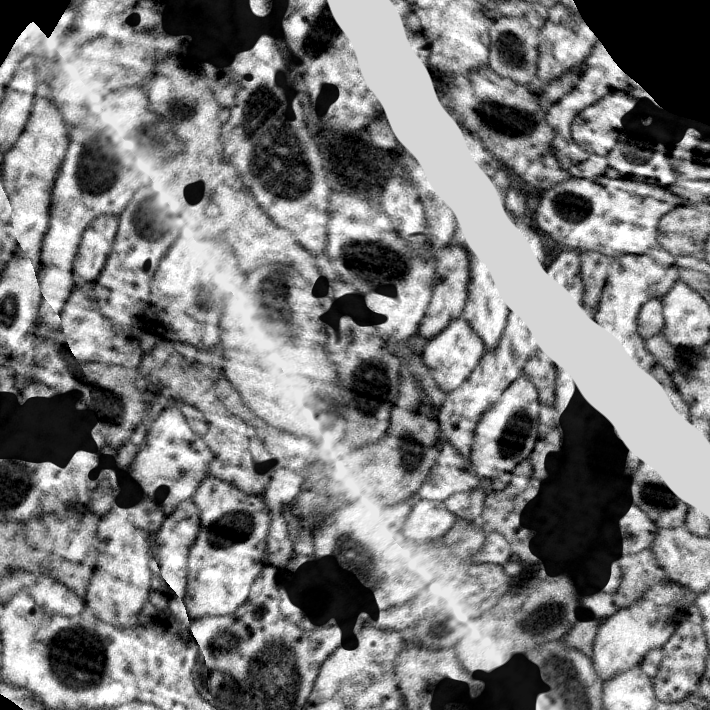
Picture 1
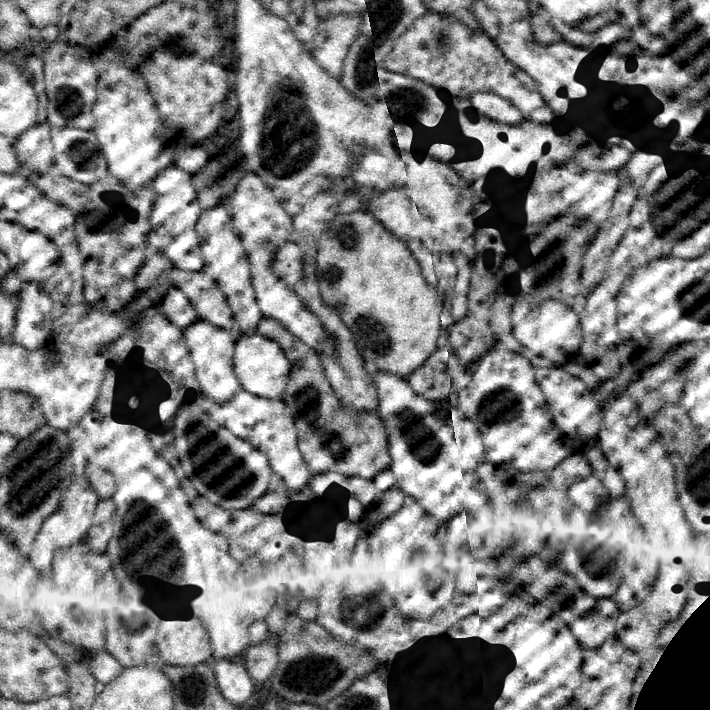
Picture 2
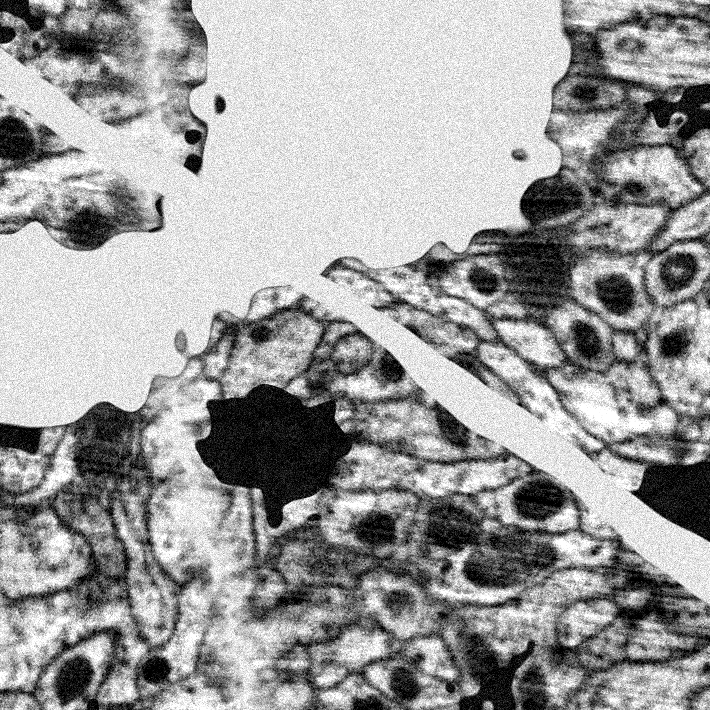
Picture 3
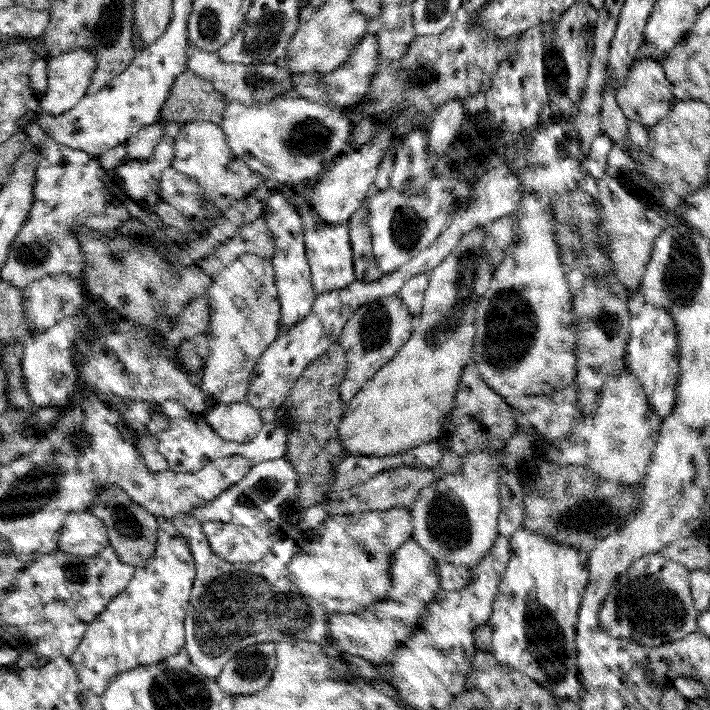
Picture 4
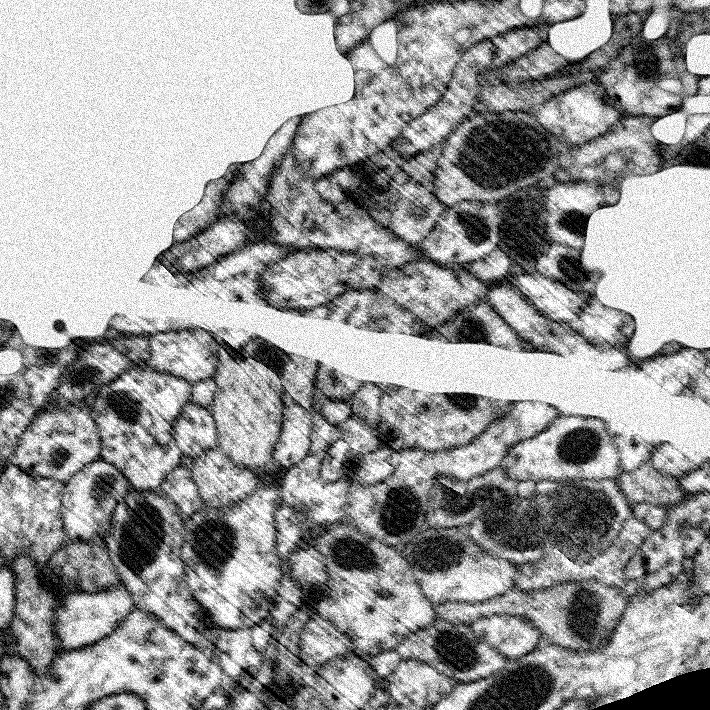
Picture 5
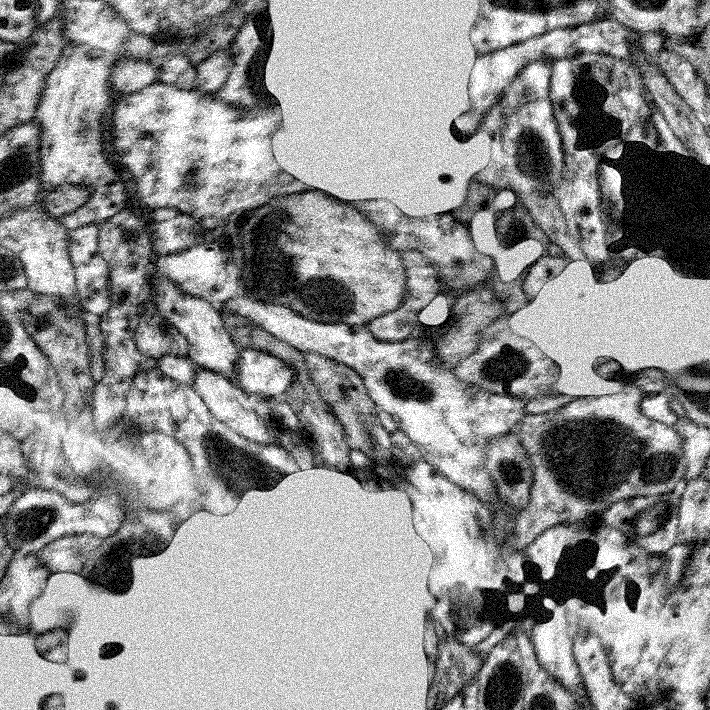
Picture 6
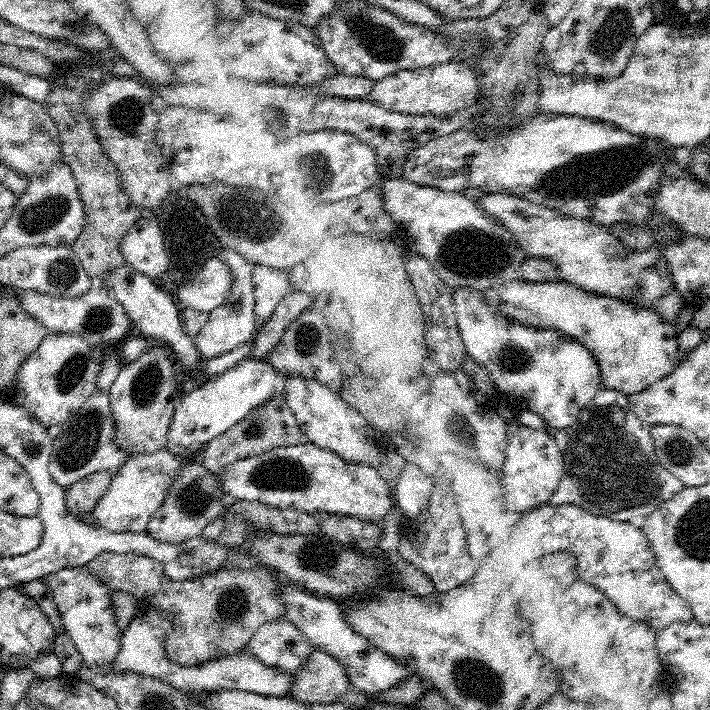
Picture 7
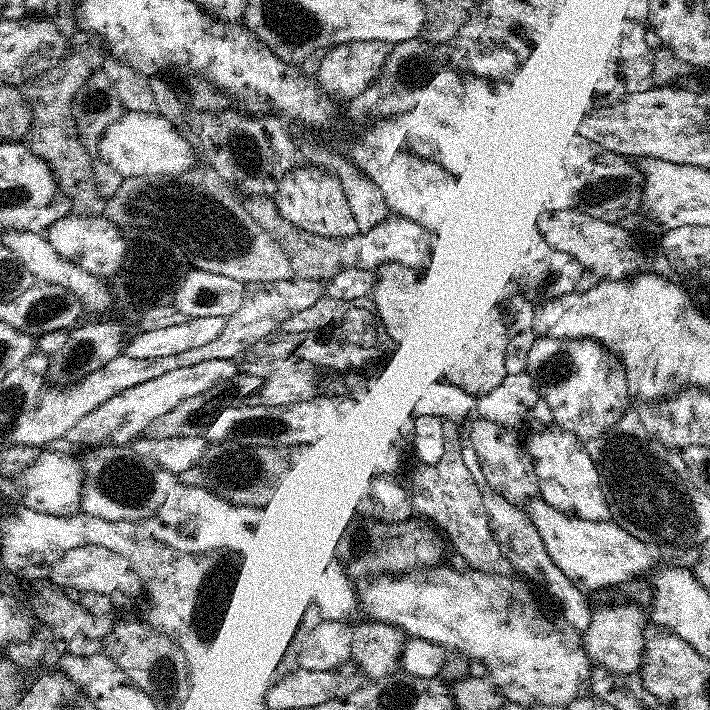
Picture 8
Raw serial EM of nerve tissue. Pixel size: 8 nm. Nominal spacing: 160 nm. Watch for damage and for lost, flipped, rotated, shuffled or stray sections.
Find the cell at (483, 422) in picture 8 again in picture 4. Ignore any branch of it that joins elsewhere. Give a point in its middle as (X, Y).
(18, 516)

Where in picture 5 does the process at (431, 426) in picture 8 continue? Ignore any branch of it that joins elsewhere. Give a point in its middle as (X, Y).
(294, 444)

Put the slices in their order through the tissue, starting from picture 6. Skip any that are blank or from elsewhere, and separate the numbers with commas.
6, 2, 1, 4, 7, 8, 3, 5

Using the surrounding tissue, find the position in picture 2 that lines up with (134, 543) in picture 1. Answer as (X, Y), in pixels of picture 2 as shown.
(605, 406)

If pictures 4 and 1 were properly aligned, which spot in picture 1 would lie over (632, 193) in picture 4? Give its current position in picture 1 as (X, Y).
(178, 120)

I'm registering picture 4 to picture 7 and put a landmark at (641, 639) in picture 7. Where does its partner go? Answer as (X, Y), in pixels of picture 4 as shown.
(75, 640)

